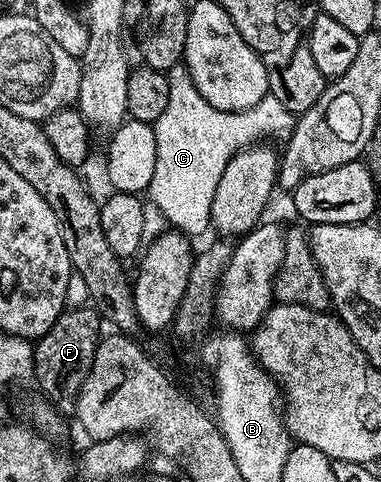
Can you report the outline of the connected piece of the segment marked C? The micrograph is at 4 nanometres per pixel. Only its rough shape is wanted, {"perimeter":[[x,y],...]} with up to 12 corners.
{"perimeter":[[190,69],[167,72],[149,203],[173,229],[211,229],[240,148],[285,142],[275,96],[244,111],[205,102]]}

